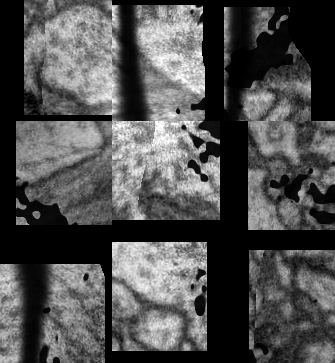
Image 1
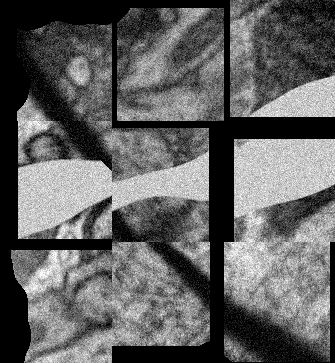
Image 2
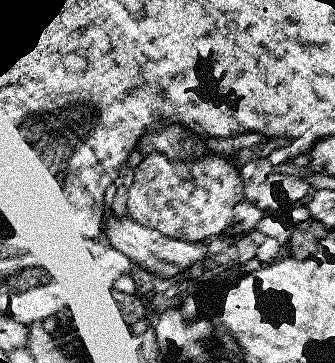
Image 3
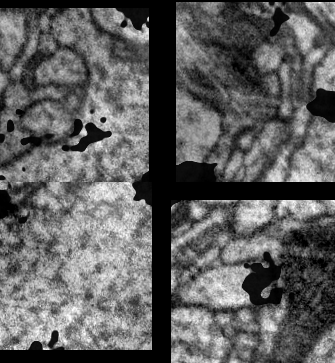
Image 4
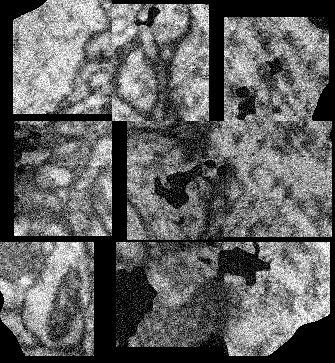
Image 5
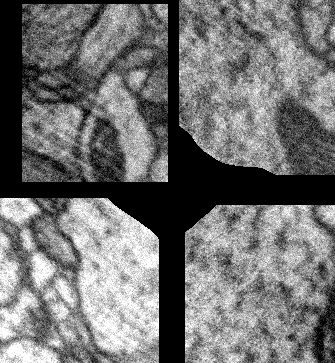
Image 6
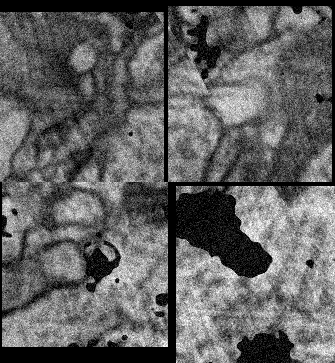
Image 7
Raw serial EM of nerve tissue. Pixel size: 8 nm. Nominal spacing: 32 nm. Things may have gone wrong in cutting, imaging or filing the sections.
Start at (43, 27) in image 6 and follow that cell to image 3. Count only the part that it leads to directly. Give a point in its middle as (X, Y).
(195, 201)

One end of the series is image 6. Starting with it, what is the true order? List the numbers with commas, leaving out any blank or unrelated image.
6, 3, 5, 2, 1, 7, 4

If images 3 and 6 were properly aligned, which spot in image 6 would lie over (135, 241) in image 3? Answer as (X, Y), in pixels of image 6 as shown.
(93, 56)

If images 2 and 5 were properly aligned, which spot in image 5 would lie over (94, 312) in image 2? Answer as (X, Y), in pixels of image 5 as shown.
(175, 8)

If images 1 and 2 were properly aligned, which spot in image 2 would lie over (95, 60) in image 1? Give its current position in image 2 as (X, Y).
(118, 168)

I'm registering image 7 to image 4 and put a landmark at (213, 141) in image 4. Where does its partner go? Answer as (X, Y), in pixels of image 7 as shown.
(18, 140)

